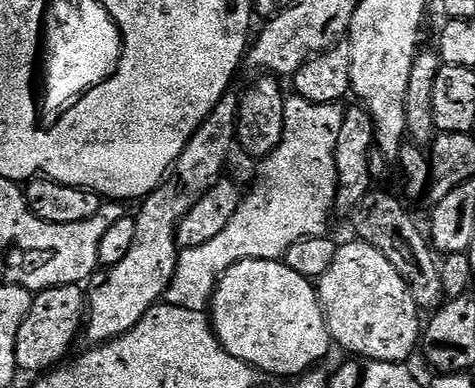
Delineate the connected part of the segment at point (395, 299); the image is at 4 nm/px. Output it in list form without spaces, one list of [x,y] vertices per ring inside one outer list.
[[[357,239],[339,244],[336,251],[336,259],[332,259],[332,267],[324,271],[322,277],[317,278],[316,288],[318,290],[318,301],[322,305],[322,314],[326,316],[326,326],[330,332],[331,342],[342,349],[347,349],[347,354],[355,358],[371,361],[396,361],[399,363],[409,362],[409,357],[416,353],[420,345],[420,338],[424,332],[424,321],[420,316],[418,304],[412,299],[410,288],[404,283],[404,279],[368,243]]]

